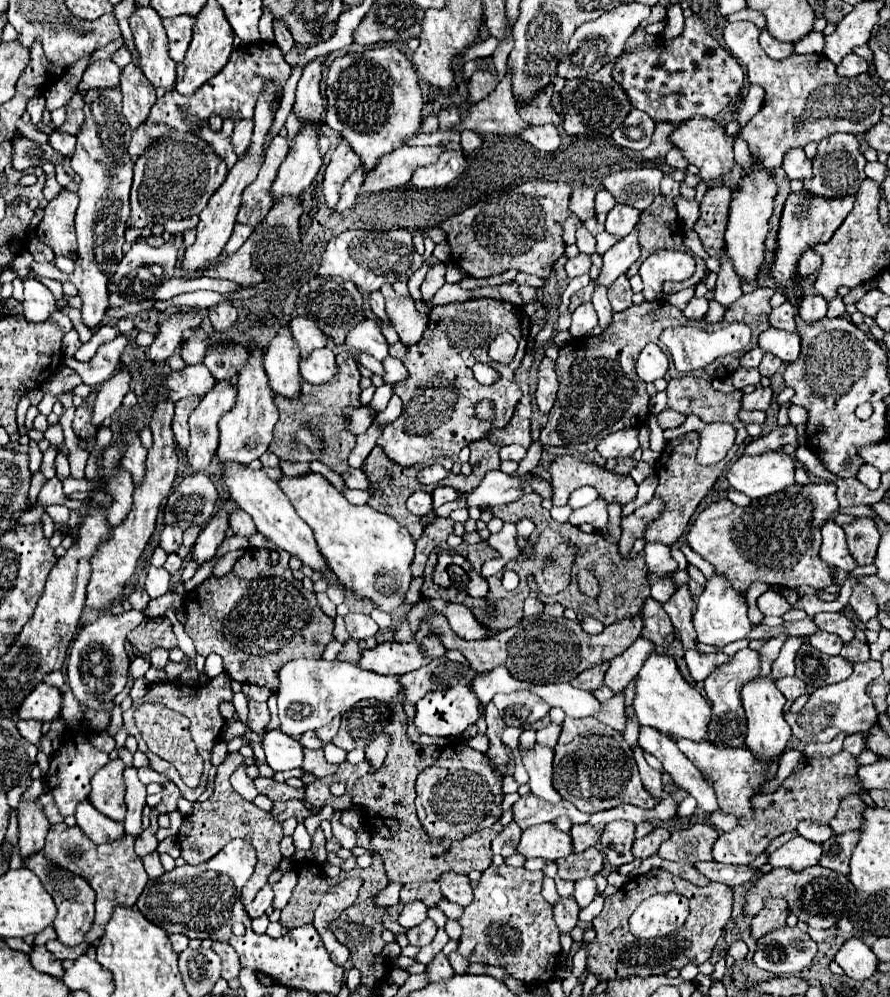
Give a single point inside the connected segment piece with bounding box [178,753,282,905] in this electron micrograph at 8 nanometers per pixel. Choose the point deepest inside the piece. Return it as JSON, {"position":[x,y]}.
{"position":[216,821]}

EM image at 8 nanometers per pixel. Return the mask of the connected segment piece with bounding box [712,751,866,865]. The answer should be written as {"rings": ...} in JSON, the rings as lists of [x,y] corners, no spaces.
{"rings":[[[842,751],[828,759],[802,759],[794,773],[778,787],[778,791],[768,793],[766,797],[754,799],[758,803],[758,819],[738,819],[738,827],[730,833],[724,833],[714,843],[712,855],[724,865],[750,865],[778,835],[792,831],[800,821],[814,821],[818,825],[830,825],[836,817],[840,801],[846,795],[860,795],[866,791],[858,779],[858,761],[850,753]]]}

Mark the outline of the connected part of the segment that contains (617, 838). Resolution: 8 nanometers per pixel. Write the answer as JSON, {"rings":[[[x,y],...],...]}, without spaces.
{"rings":[[[614,821],[606,825],[600,841],[600,851],[604,853],[606,861],[612,867],[620,867],[624,863],[634,861],[634,855],[632,855],[634,833],[636,833],[636,827],[626,821]]]}

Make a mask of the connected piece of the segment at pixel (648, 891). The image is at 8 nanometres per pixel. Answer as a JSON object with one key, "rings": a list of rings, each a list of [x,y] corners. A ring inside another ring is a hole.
{"rings":[[[662,867],[650,869],[644,875],[632,877],[624,887],[620,887],[612,897],[606,897],[602,913],[592,921],[596,939],[590,943],[588,967],[592,973],[600,975],[602,981],[626,975],[664,975],[670,969],[682,969],[688,963],[700,965],[712,957],[716,941],[720,939],[724,925],[732,915],[732,889],[723,883],[710,883],[708,887],[696,887],[690,881],[670,875]],[[656,893],[680,893],[690,899],[690,915],[682,929],[674,935],[674,947],[636,947],[636,937],[628,929],[628,917],[634,913],[636,905]]]}

